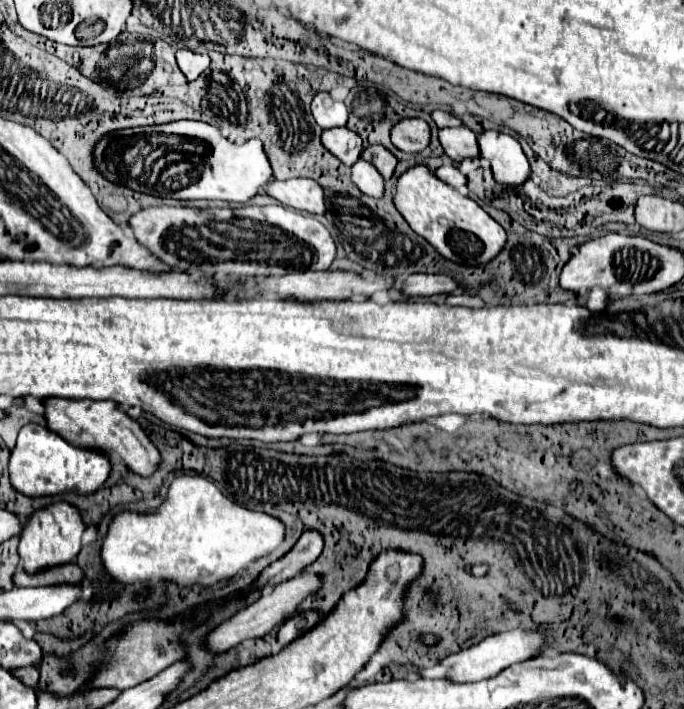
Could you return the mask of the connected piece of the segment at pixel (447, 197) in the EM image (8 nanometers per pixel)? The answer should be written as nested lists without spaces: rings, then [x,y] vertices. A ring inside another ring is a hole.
[[[424,164],[408,168],[398,178],[394,206],[416,234],[426,238],[444,258],[450,258],[454,262],[484,264],[504,248],[504,228],[494,218],[490,218],[474,200],[458,194],[452,186],[436,178]]]

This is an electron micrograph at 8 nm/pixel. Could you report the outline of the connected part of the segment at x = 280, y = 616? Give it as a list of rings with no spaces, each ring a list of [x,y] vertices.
[[[306,574],[306,576],[296,576],[288,582],[282,582],[274,588],[274,592],[270,596],[262,596],[258,602],[246,606],[244,610],[240,610],[238,614],[234,614],[230,620],[222,622],[220,626],[216,626],[206,638],[204,638],[204,648],[208,652],[216,652],[222,654],[234,646],[238,646],[240,642],[248,640],[248,638],[262,638],[266,632],[272,630],[272,626],[284,622],[288,616],[294,614],[294,610],[298,608],[298,604],[314,590],[320,588],[322,578],[318,574]]]

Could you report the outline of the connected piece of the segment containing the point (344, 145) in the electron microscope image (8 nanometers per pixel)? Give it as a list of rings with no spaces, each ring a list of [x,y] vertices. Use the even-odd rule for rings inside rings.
[[[332,128],[322,132],[322,146],[334,154],[342,164],[352,166],[362,152],[362,140],[356,132],[348,128]]]

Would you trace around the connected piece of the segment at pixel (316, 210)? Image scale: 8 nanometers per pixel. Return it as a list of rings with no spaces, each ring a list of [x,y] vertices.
[[[296,178],[296,180],[272,180],[266,186],[268,196],[276,198],[280,204],[290,206],[294,210],[310,212],[310,214],[324,214],[326,212],[326,200],[324,190],[316,180]]]

